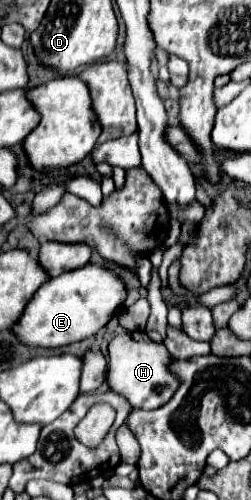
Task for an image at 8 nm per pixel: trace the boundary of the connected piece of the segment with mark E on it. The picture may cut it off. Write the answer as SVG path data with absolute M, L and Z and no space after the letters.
M86 264L72 272L50 278L28 302L22 320L16 324L16 336L30 346L60 348L98 334L126 300L124 282L102 264Z

